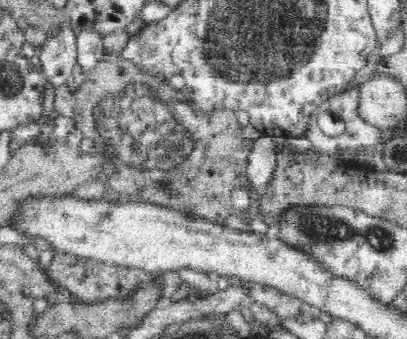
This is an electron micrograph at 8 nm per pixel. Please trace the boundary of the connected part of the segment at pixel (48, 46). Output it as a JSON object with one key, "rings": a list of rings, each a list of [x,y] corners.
{"rings":[[[71,28],[47,37],[37,49],[37,55],[41,60],[40,73],[46,82],[53,88],[65,84],[76,64],[76,42]]]}

